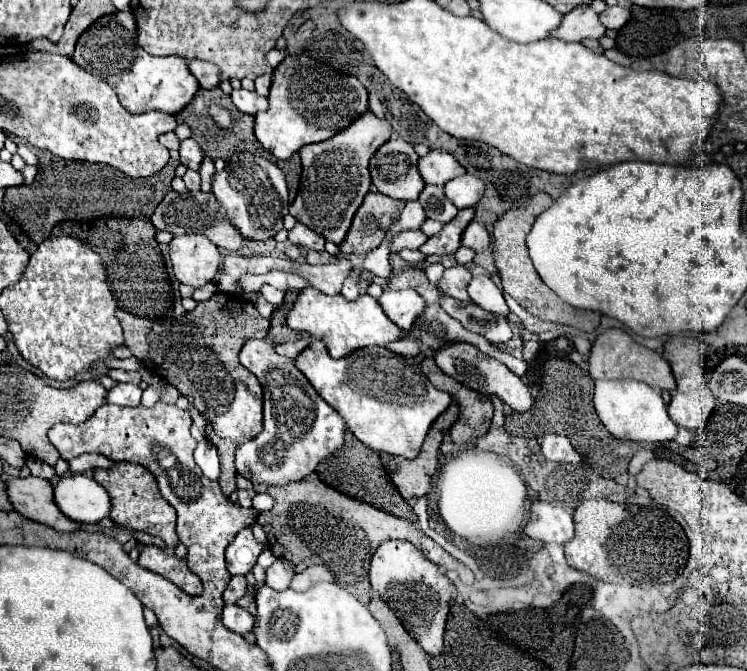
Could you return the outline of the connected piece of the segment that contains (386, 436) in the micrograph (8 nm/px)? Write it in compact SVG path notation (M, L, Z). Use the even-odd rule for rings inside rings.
M312 340L310 348L296 358L296 368L308 378L314 390L346 422L350 432L376 452L414 458L432 422L450 406L452 398L436 390L420 372L414 358L398 356L384 346L366 346L334 360L324 342Z

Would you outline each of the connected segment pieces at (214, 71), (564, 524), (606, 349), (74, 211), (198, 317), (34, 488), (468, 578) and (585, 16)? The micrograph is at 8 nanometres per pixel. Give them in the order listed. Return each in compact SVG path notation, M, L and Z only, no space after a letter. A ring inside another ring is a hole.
M190 60L188 70L196 76L196 80L202 88L208 90L208 88L218 86L220 70L216 68L216 64L210 64L210 62L204 62L204 60Z
M534 502L524 532L530 538L540 538L544 544L562 544L574 536L574 520L570 510L562 506Z
M610 328L594 340L592 350L590 350L590 370L588 372L594 380L598 380L598 378L610 378L610 380L612 378L634 378L634 380L650 384L656 390L672 392L676 388L676 380L672 376L668 362L658 352L636 344L620 328ZM610 332L616 332L616 334L610 334Z
M30 146L30 150L38 156L38 174L30 186L6 188L4 212L10 218L14 218L36 244L48 238L54 224L62 220L94 220L102 216L124 216L124 218L152 216L154 208L162 202L166 192L170 192L170 180L174 178L174 168L180 164L178 160L172 158L162 168L162 172L150 178L132 180L122 172L104 164L62 160L34 146Z
M222 292L172 320L138 318L120 308L116 316L124 328L124 344L132 354L182 396L192 396L196 408L208 420L206 438L218 450L222 466L220 486L230 496L236 488L234 452L262 430L262 386L250 370L242 368L238 352L246 340L266 336L270 322L246 298Z
M12 478L8 480L10 502L22 516L46 524L58 532L74 532L82 524L70 520L60 512L52 498L52 484L44 478Z
M316 474L306 476L306 480L300 480L300 482L290 482L282 488L254 484L254 492L268 492L276 500L270 512L260 512L256 518L256 522L262 526L262 530L268 536L270 550L278 558L284 558L294 564L304 562L306 566L312 566L312 564L328 566L336 576L336 580L340 582L340 586L346 588L350 594L354 594L362 604L368 604L372 596L372 588L368 582L368 568L370 568L372 554L382 542L392 538L412 542L436 566L444 570L456 570L464 578L464 582L470 582L470 584L474 582L472 572L468 572L464 564L452 558L424 532L414 528L412 522L404 518L396 518L384 510L378 510L372 504L344 496L338 490L326 486Z
M574 8L568 14L562 16L562 24L554 28L552 36L566 40L566 42L582 42L584 38L602 38L606 34L606 28L602 26L598 14L588 8Z

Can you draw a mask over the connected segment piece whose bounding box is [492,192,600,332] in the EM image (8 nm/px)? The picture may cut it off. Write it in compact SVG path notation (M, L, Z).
M538 192L536 196L530 198L530 204L526 208L516 208L516 210L508 210L504 216L500 216L494 222L494 264L498 268L500 280L502 280L502 288L522 306L526 308L532 316L546 320L546 322L558 322L558 324L566 324L566 326L574 326L578 330L584 332L594 332L600 324L600 314L590 312L590 310L578 310L570 304L566 304L564 300L560 300L536 274L532 260L528 256L528 248L526 248L526 234L530 232L534 220L538 218L538 214L542 214L546 208L552 206L552 198L546 192Z

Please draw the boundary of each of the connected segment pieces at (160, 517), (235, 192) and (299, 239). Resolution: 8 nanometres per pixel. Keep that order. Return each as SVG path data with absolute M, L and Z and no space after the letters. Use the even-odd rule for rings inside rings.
M118 462L110 470L98 468L94 472L94 480L108 492L112 500L110 508L110 518L114 524L138 532L148 532L152 536L160 536L168 548L174 548L178 544L178 534L176 534L176 510L160 496L156 478L152 472L144 466L132 464L132 462Z
M250 152L234 154L222 172L214 172L212 192L244 238L264 242L282 230L282 218L288 214L288 188L284 172L274 162Z
M296 222L296 226L288 232L288 240L292 244L308 248L308 250L324 250L324 242L326 242L322 236L318 236L314 230L306 228L300 222Z

